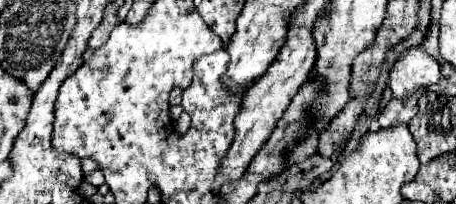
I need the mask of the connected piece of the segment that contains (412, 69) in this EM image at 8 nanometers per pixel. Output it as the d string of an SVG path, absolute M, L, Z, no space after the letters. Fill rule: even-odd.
M422 47L404 51L390 71L390 89L396 99L408 99L418 89L438 83L440 65L432 55L426 55Z

